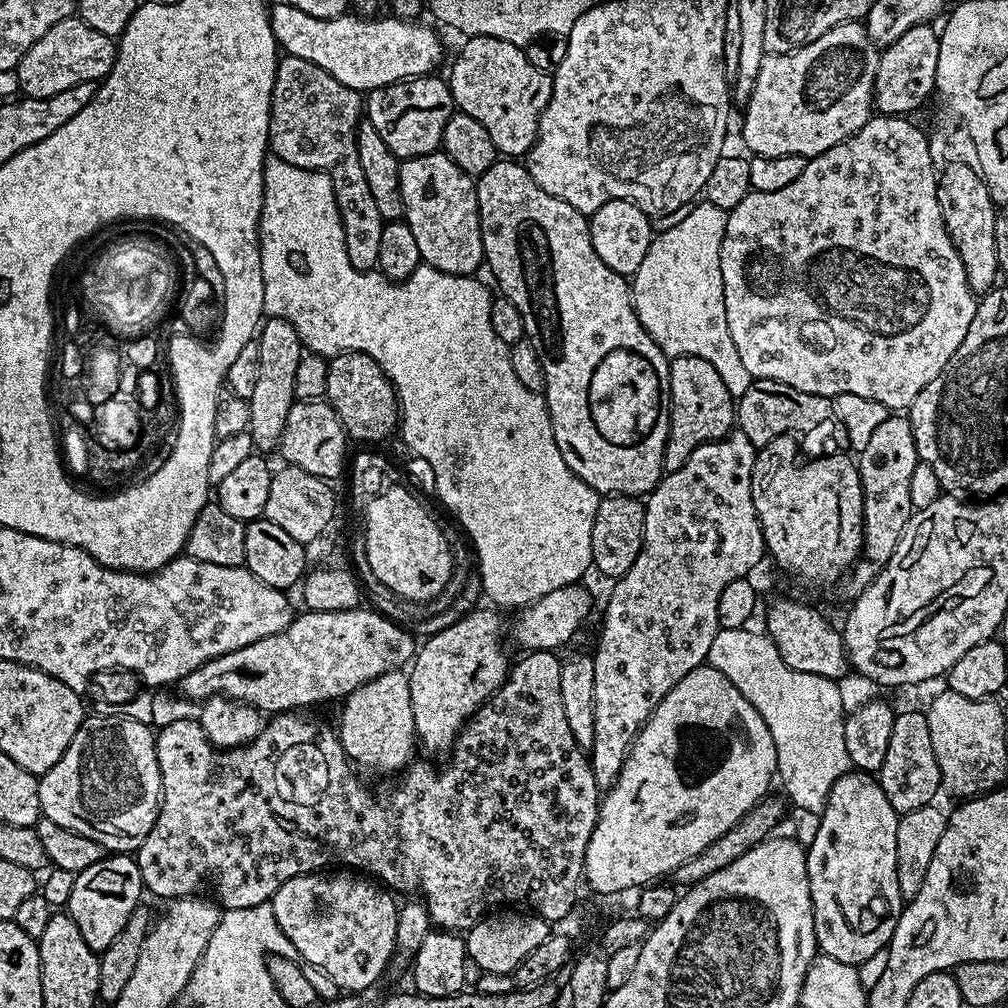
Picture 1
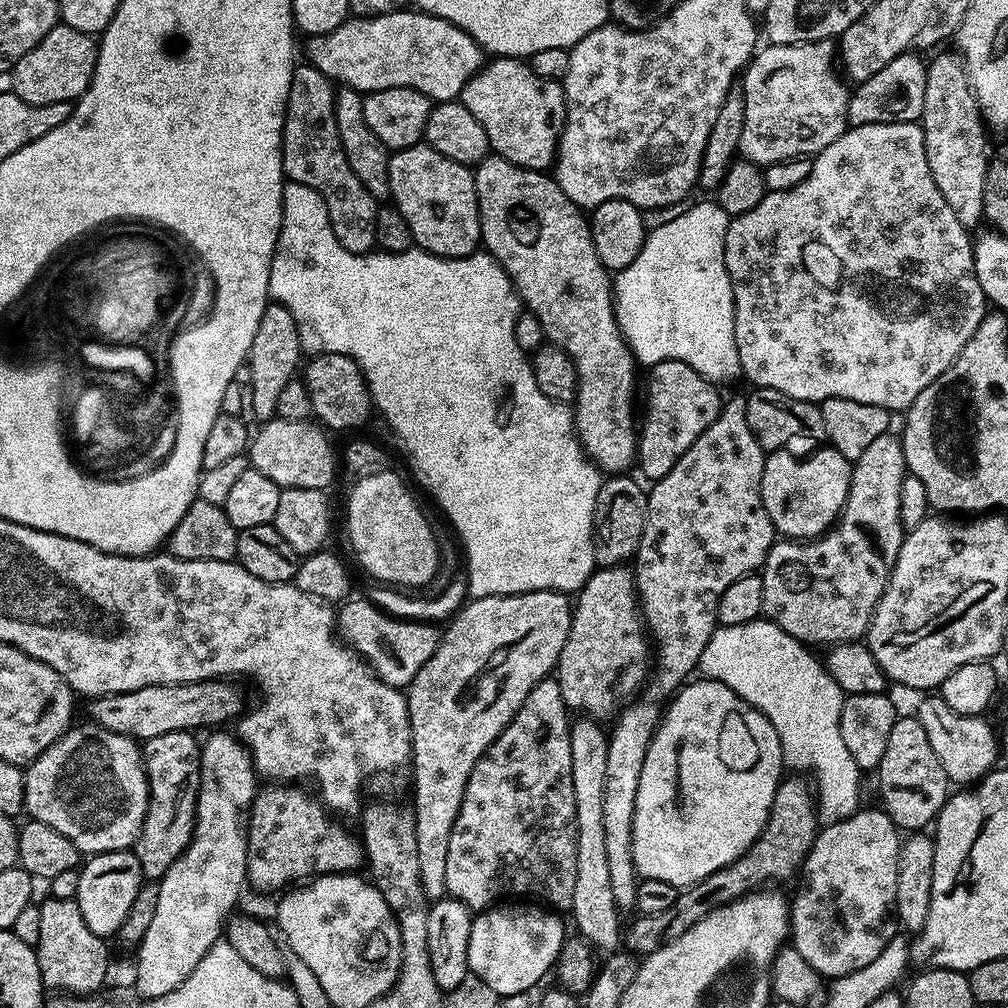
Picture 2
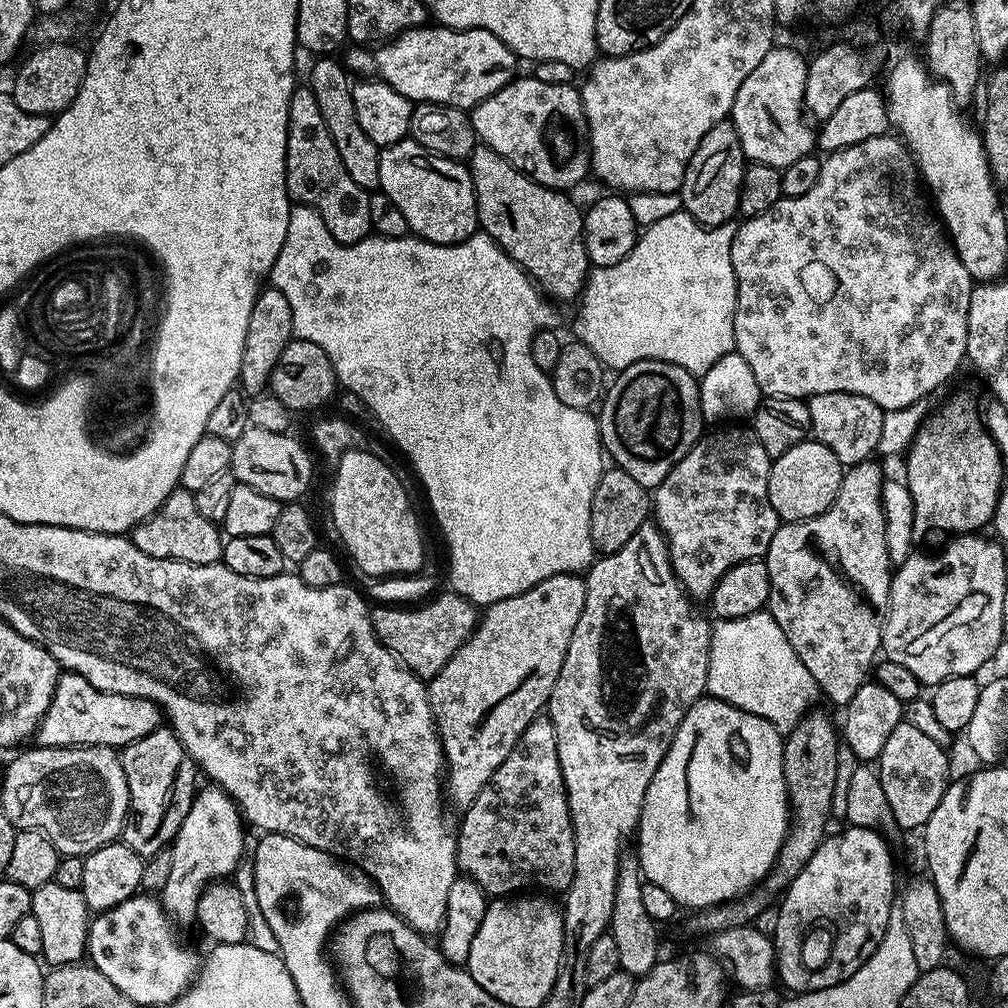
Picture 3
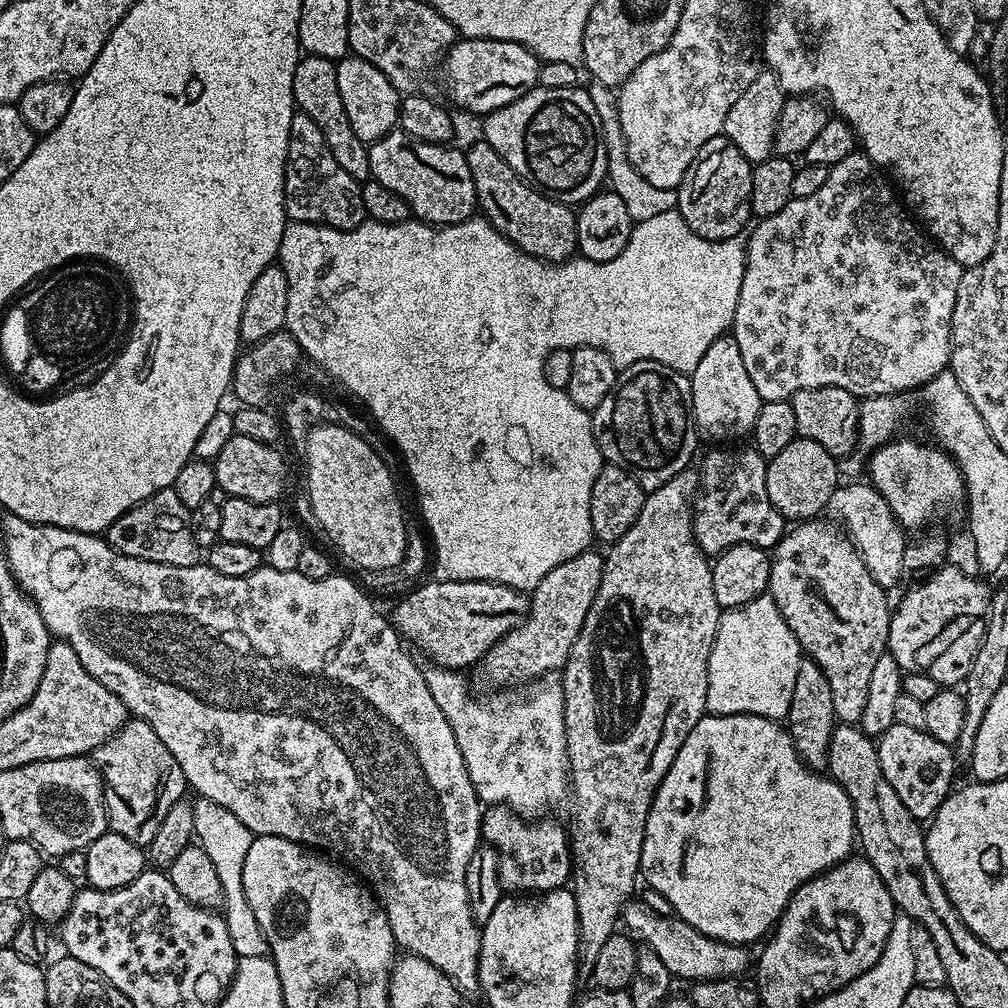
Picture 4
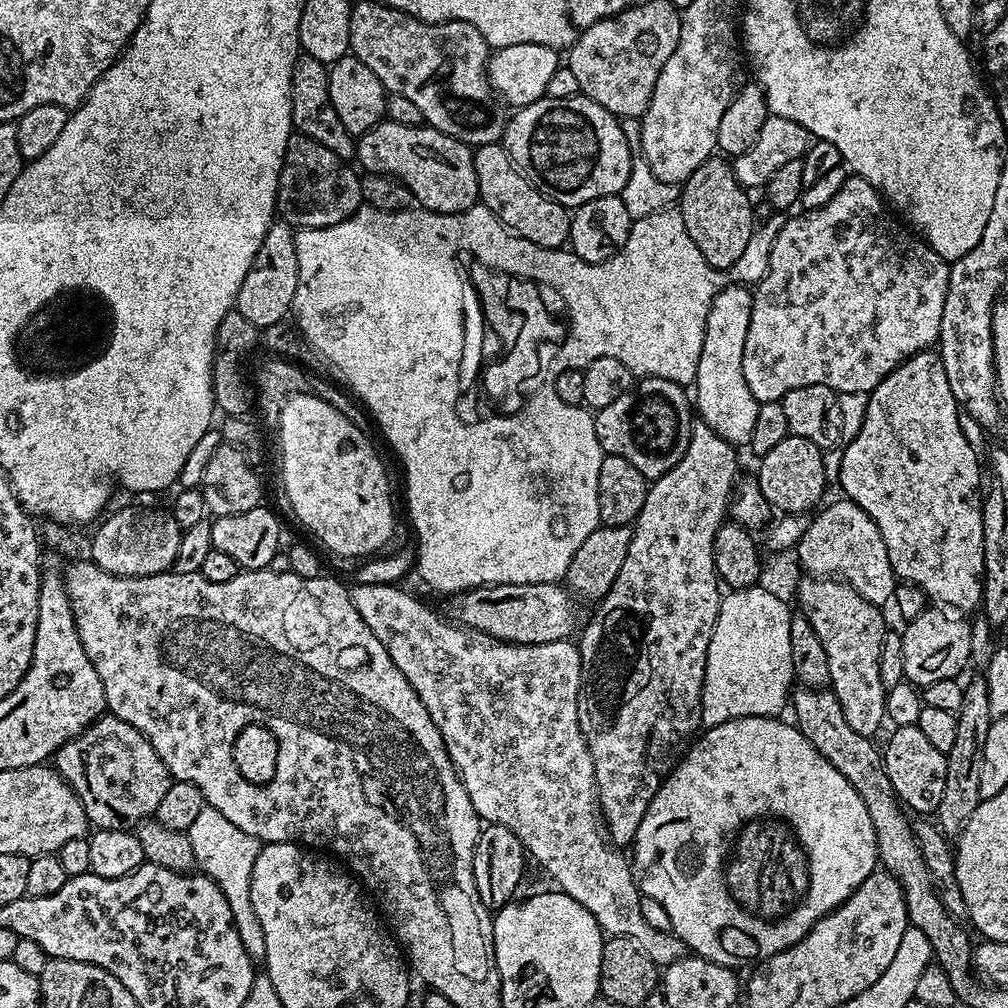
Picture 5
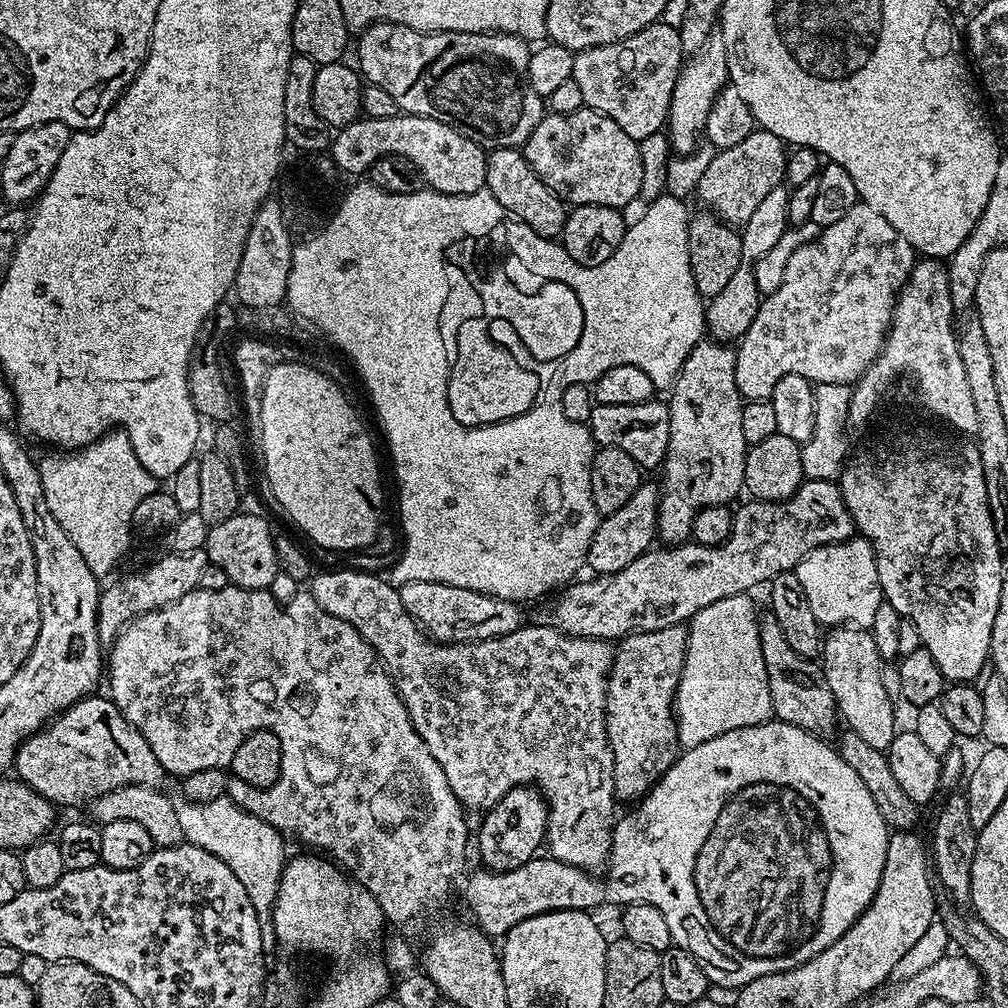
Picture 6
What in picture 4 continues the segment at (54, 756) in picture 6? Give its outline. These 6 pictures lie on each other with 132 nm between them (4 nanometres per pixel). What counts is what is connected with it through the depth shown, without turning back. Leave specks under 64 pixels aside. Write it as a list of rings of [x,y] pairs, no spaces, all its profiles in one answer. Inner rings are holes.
[[[135,718],[128,719],[110,739],[96,748],[94,763],[104,783],[109,829],[122,834],[122,838],[130,838],[130,842],[147,846],[170,806],[185,799],[188,780],[182,774],[182,766],[178,766],[174,754],[166,750],[162,738],[154,734],[154,726]]]

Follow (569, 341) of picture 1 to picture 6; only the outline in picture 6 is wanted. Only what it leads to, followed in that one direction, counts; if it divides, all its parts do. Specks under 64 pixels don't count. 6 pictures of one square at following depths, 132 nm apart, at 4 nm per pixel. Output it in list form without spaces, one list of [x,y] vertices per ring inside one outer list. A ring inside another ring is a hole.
[[[519,147],[494,148],[487,153],[487,158],[484,183],[488,192],[494,194],[498,202],[502,202],[509,216],[526,222],[526,226],[530,226],[530,230],[534,230],[540,236],[559,237],[564,231],[565,201],[550,191],[542,182],[542,178],[538,178],[538,174],[534,174],[523,151]]]

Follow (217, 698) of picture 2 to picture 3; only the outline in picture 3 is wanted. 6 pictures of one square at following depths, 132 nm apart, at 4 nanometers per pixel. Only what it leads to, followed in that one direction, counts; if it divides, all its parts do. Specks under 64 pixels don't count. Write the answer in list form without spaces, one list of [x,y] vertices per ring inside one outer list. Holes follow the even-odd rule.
[[[61,671],[50,706],[36,728],[35,743],[42,748],[125,748],[161,727],[162,710],[153,700],[119,696],[98,690],[82,674]]]

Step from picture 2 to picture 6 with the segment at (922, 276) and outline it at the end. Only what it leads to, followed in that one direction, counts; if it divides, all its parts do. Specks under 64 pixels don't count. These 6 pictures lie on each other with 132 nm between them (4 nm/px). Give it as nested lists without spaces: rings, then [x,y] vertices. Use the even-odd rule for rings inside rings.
[[[857,202],[851,208],[847,208],[842,214],[842,218],[831,221],[816,239],[809,244],[803,244],[798,250],[794,250],[794,254],[790,256],[790,262],[786,264],[786,274],[782,278],[782,286],[778,286],[776,292],[767,293],[761,299],[757,316],[744,336],[738,340],[738,347],[736,348],[736,385],[741,397],[745,401],[769,399],[774,386],[778,386],[778,382],[782,382],[782,378],[786,378],[786,374],[798,374],[802,378],[812,381],[813,385],[855,385],[868,367],[880,356],[880,351],[884,349],[884,339],[887,338],[888,328],[892,324],[892,311],[896,308],[896,298],[899,296],[904,283],[908,281],[908,276],[912,273],[912,268],[916,265],[917,259],[918,253],[912,249],[910,242],[906,242],[906,238],[902,238],[902,234],[898,234],[898,230],[894,230],[894,226],[890,226],[890,222],[886,218],[882,218],[882,214],[878,214],[878,210],[874,210],[862,202]]]

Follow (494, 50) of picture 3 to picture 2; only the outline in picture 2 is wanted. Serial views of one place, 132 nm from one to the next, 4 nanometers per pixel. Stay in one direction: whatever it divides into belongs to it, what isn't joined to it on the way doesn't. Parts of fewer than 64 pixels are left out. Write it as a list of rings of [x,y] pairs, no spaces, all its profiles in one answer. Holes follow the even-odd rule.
[[[401,10],[398,12],[387,12],[381,16],[352,16],[342,22],[342,26],[338,26],[334,30],[330,30],[321,36],[309,36],[306,43],[308,43],[308,56],[306,56],[307,63],[316,68],[323,76],[328,77],[329,80],[335,82],[337,85],[345,88],[353,88],[358,90],[361,94],[369,92],[377,92],[378,90],[390,90],[391,88],[413,88],[422,94],[426,94],[429,100],[433,102],[443,102],[446,100],[454,100],[459,97],[460,91],[466,86],[466,82],[470,82],[470,78],[474,78],[474,74],[478,74],[481,68],[486,63],[486,53],[481,48],[478,42],[474,42],[474,38],[470,34],[466,34],[466,30],[462,30],[458,26],[454,26],[450,22],[446,22],[437,16],[431,16],[429,12],[422,12],[419,10]]]

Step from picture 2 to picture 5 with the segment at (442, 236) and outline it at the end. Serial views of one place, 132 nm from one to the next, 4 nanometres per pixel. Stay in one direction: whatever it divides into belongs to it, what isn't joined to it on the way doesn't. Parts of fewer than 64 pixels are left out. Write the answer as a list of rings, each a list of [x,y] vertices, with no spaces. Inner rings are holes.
[[[385,119],[356,140],[355,159],[360,160],[359,167],[364,172],[390,174],[406,182],[406,186],[410,186],[416,196],[419,207],[426,208],[429,212],[461,212],[477,203],[480,195],[472,153],[473,149],[469,145],[442,134],[437,128],[402,126],[398,122]]]

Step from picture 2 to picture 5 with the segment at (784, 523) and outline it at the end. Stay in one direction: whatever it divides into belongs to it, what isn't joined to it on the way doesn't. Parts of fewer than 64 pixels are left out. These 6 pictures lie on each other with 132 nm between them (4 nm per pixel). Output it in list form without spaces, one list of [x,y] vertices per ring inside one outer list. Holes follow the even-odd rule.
[[[791,434],[782,438],[782,442],[774,446],[774,450],[770,450],[758,460],[758,479],[762,486],[762,494],[766,494],[766,502],[780,514],[804,514],[807,513],[807,508],[815,509],[825,499],[825,459],[822,449],[814,446],[814,442],[806,438],[798,438]]]

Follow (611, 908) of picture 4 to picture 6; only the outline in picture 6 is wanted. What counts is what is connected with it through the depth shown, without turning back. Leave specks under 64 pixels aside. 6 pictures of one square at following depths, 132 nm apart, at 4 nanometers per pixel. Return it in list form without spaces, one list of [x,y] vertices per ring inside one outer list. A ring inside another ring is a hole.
[[[712,338],[701,339],[680,368],[670,395],[672,400],[667,401],[670,442],[662,465],[664,484],[662,483],[660,494],[656,531],[665,545],[675,546],[685,543],[691,537],[692,529],[696,527],[696,518],[703,509],[719,504],[731,505],[731,500],[744,488],[744,471],[750,446],[742,434],[744,404],[736,385],[736,348]],[[684,624],[653,632],[633,632],[615,645],[604,721],[608,745],[614,754],[617,797],[635,801],[647,796],[676,760],[678,737],[674,705],[687,653],[688,628]]]

